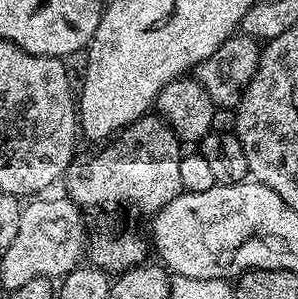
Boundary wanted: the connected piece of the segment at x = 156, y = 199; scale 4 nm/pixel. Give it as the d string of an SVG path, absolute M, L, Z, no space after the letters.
M147 112L132 125L119 130L99 150L102 150L99 154L71 162L64 175L65 193L78 205L92 227L93 237L88 242L89 261L117 276L147 261L147 239L145 242L140 235L134 234L130 225L141 218L153 219L176 195L183 193L180 160L184 146L168 123L157 113Z

